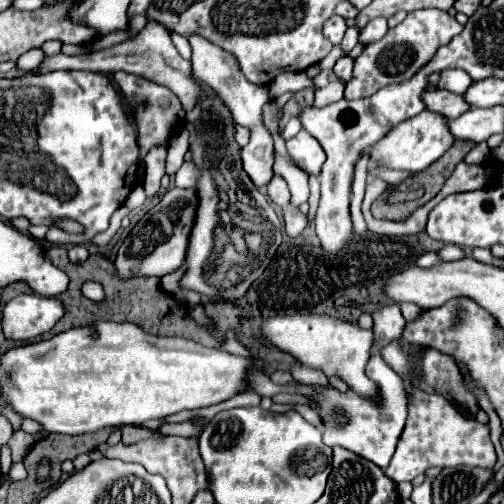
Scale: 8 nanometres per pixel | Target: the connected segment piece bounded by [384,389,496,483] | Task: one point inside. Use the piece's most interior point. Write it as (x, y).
(435, 435)

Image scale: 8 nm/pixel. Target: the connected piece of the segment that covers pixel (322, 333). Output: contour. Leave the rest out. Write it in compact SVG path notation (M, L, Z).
M290 313L264 319L260 325L260 333L270 345L278 347L284 353L290 353L298 363L320 369L326 377L340 377L354 393L364 399L380 399L378 385L364 373L374 345L370 329L360 329L350 321L336 319L324 313Z

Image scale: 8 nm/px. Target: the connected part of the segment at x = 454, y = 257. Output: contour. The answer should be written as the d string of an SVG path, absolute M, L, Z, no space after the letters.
M444 245L442 249L436 251L436 255L438 255L442 261L458 261L458 259L464 257L462 249L456 247L456 245Z

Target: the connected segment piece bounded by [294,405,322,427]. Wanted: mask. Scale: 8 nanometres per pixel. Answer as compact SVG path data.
M294 405L294 411L298 411L304 419L308 419L312 425L316 425L316 427L320 427L322 425L322 417L314 411L314 409L310 409L310 407L306 407L306 405Z

